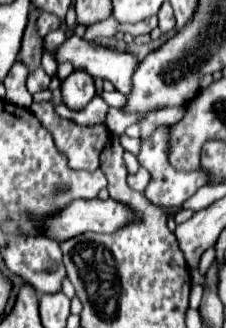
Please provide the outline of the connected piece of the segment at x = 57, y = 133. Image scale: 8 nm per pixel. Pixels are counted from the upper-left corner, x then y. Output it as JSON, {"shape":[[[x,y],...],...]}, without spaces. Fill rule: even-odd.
{"shape":[[[39,102],[31,106],[31,112],[41,120],[41,124],[51,132],[57,150],[67,158],[71,170],[93,172],[99,168],[99,156],[109,142],[109,130],[105,124],[79,126],[71,120],[57,118],[49,122],[51,102]]]}

